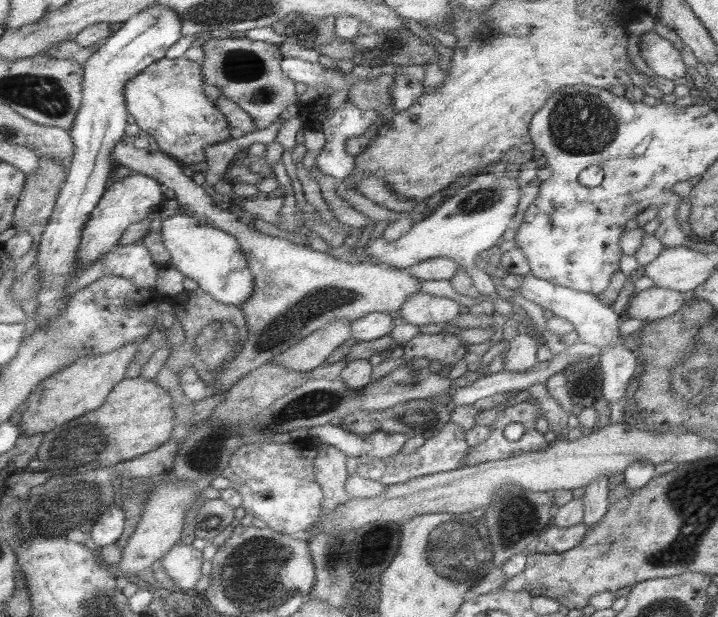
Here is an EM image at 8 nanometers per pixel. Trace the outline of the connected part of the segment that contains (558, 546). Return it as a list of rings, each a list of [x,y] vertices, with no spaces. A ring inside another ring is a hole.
[[[583,521],[569,527],[559,527],[550,524],[538,535],[536,550],[541,553],[563,553],[573,549],[588,532],[588,526]]]

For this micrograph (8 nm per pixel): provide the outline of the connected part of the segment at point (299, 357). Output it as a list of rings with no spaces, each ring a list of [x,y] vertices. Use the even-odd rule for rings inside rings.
[[[335,320],[321,329],[315,330],[291,346],[290,349],[273,356],[270,361],[281,364],[290,370],[310,372],[320,365],[324,365],[328,356],[350,338],[350,321]]]

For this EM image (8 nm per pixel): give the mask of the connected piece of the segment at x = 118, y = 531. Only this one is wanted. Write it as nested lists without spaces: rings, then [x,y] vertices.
[[[112,504],[99,516],[98,520],[86,531],[91,534],[91,546],[108,546],[122,536],[125,529],[125,512]]]

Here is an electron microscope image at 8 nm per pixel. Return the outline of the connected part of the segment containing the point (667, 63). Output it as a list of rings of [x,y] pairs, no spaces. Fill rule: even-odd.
[[[654,30],[641,36],[639,54],[658,76],[674,80],[687,73],[687,65],[682,61],[680,51]]]

